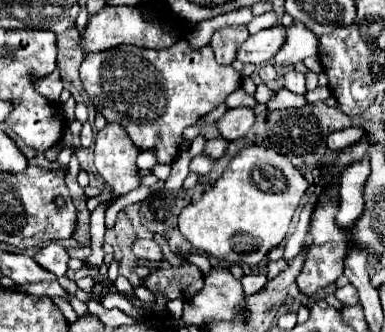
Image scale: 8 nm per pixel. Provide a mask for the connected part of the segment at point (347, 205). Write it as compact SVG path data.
M361 158L359 162L349 164L339 182L339 198L341 198L341 210L337 214L337 224L347 228L355 222L355 218L361 216L363 210L363 184L369 176L369 162L367 158Z

